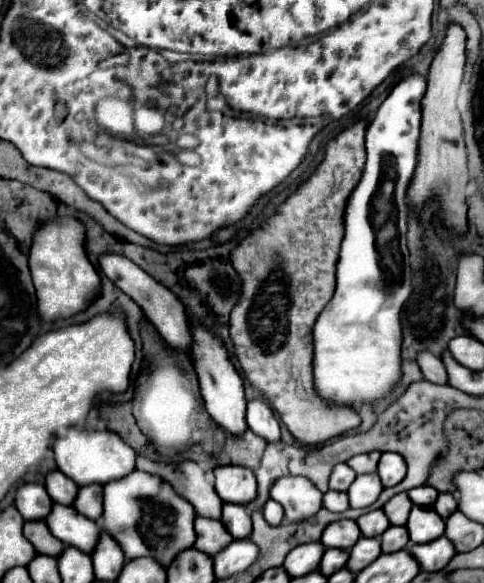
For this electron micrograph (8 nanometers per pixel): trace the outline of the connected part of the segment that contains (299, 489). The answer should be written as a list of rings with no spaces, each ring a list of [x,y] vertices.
[[[285,476],[271,488],[271,498],[285,510],[287,522],[313,518],[323,508],[323,494],[303,476]]]

